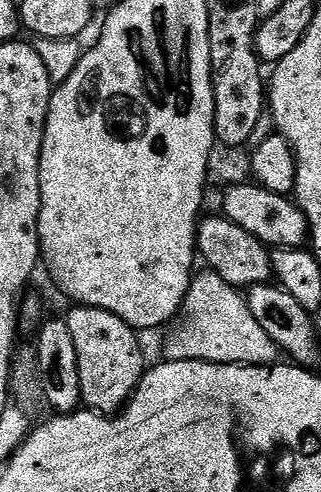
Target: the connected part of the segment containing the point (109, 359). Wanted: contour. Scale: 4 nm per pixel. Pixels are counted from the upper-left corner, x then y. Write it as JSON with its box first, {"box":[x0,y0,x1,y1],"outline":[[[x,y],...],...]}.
{"box":[65,305,144,416],"outline":[[[77,305],[71,306],[69,309],[71,310],[70,315],[65,316],[65,321],[72,333],[72,341],[76,341],[76,361],[80,365],[82,402],[89,410],[96,411],[100,415],[111,416],[121,411],[129,403],[130,396],[134,394],[144,374],[142,347],[138,344],[137,339],[139,336],[136,334],[135,328],[129,327],[120,317],[116,317],[104,309]]]}

